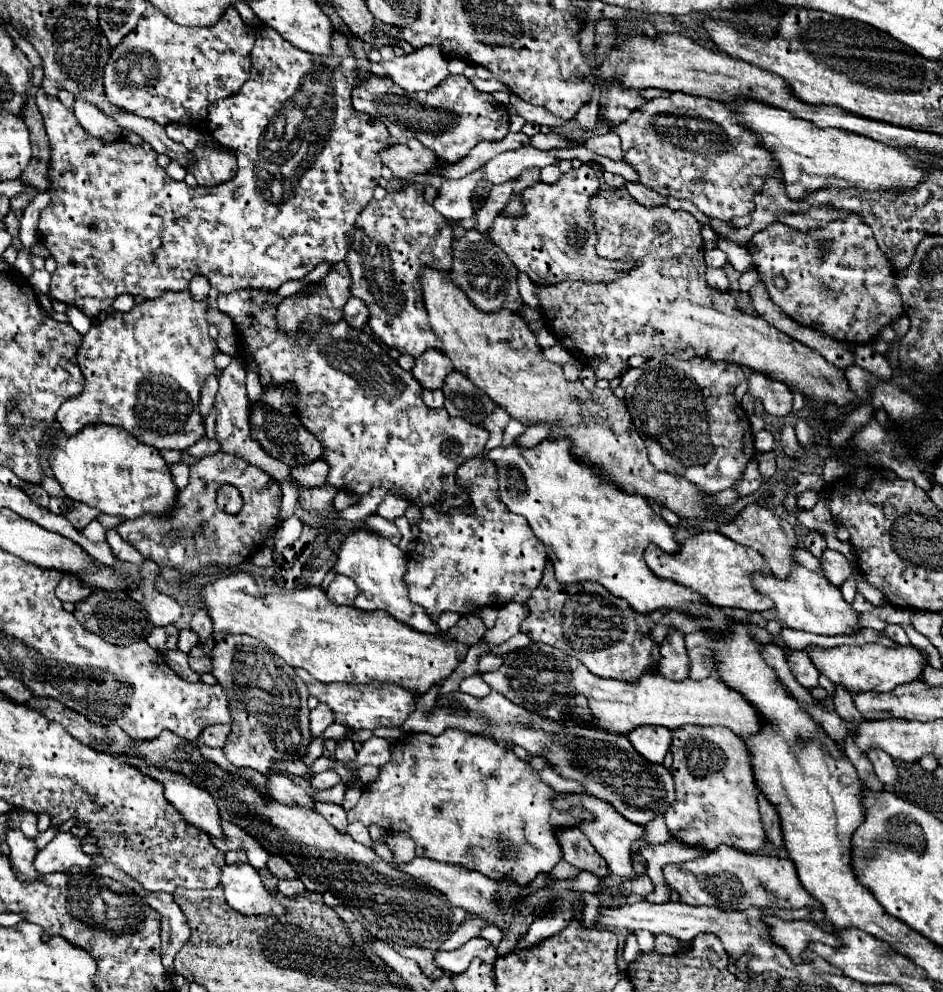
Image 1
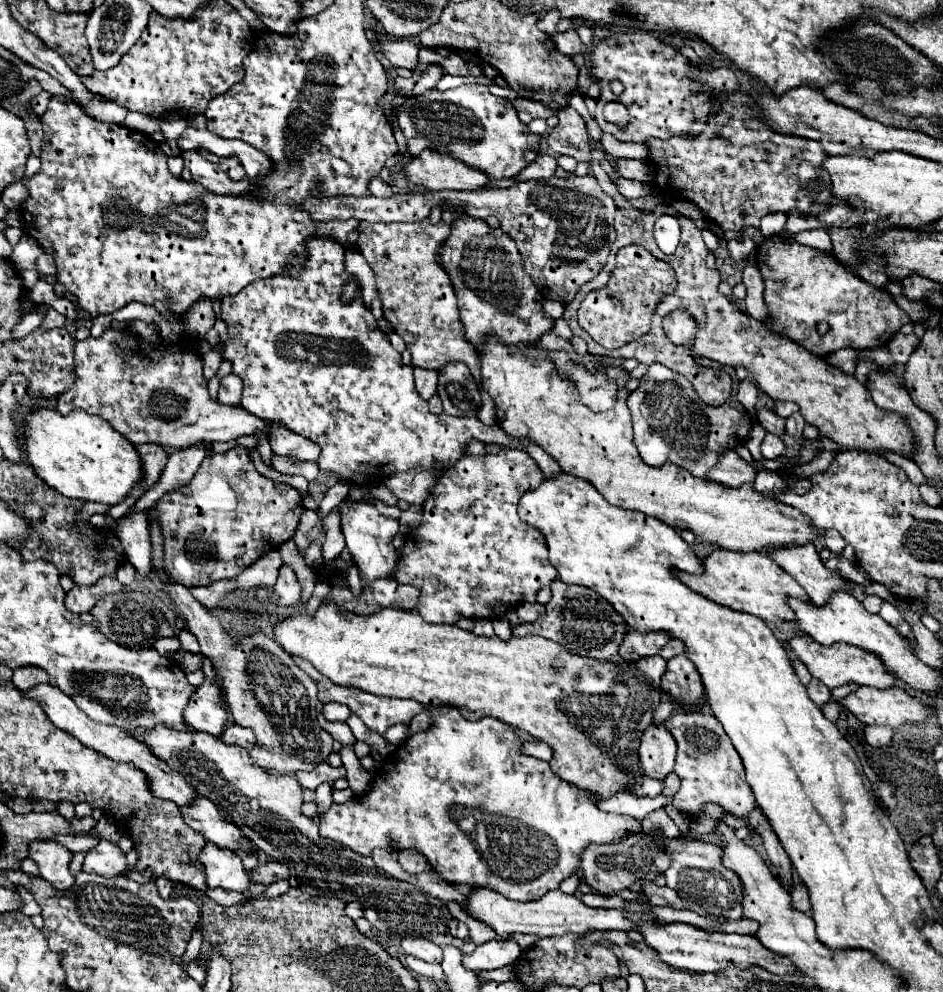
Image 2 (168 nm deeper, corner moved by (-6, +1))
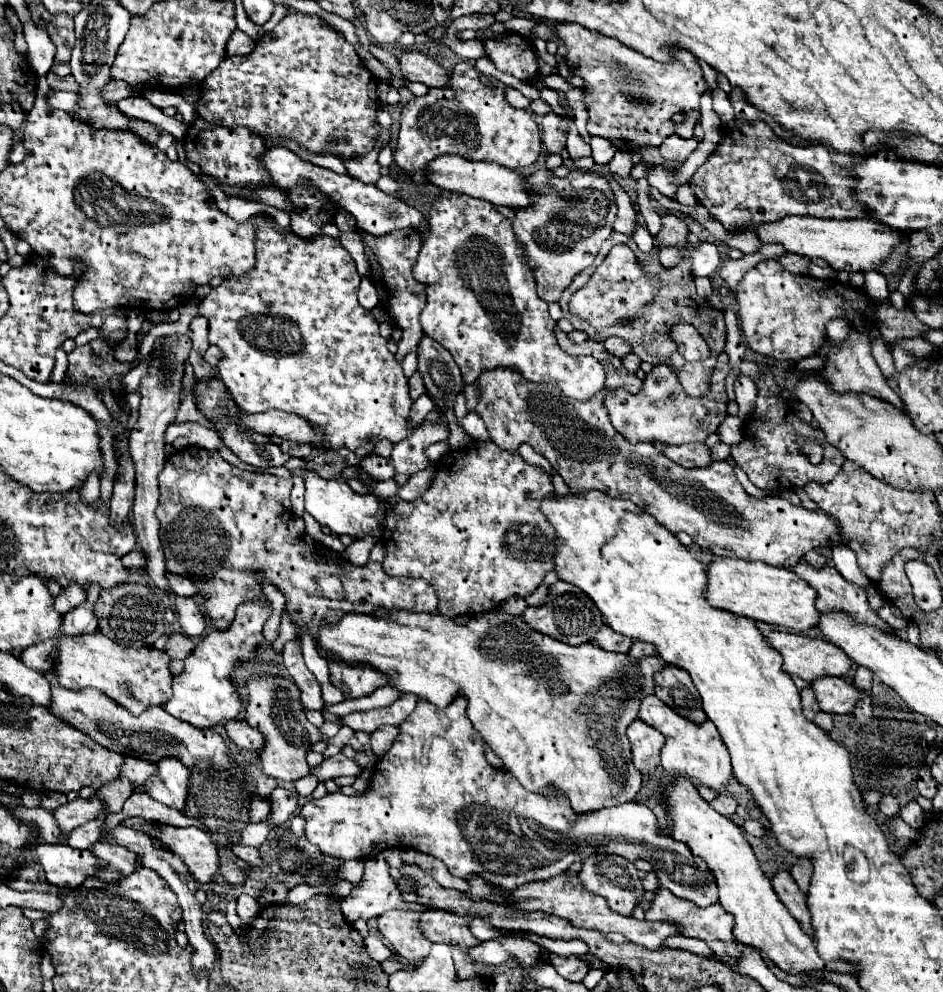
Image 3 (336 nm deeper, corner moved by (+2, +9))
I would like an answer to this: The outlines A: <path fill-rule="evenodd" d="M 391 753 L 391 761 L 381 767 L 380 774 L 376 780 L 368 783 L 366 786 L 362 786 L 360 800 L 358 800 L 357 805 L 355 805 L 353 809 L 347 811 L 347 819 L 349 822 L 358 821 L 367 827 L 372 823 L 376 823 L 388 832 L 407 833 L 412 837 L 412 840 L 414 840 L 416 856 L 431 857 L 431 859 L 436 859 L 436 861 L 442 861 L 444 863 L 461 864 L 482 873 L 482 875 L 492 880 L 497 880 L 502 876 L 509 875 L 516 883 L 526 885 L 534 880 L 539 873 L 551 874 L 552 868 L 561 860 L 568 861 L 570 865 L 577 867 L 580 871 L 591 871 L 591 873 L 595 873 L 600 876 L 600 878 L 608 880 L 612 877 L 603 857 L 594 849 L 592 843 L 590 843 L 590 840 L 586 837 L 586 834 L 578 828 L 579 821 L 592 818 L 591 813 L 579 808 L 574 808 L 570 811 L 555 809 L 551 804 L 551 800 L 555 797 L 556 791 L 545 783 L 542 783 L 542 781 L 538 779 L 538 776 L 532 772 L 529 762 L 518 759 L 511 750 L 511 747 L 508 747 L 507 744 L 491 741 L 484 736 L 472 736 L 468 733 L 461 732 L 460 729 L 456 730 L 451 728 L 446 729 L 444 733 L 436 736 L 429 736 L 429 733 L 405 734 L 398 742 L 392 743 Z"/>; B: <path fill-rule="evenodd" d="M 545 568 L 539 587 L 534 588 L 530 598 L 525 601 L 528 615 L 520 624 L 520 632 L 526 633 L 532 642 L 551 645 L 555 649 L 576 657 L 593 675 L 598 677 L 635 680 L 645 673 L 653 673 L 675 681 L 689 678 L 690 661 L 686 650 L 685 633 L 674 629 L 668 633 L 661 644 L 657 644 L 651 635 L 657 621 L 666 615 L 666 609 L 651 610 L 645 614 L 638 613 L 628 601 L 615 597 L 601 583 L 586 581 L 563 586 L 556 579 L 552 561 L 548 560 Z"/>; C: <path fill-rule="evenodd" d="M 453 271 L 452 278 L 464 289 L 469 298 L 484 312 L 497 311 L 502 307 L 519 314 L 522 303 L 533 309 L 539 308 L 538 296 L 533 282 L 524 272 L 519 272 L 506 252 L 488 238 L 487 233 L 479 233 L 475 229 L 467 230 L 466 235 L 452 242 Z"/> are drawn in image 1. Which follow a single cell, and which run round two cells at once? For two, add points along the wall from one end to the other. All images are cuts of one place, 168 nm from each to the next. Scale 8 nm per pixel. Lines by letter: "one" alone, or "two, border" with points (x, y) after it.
A: two, border (577, 826), (562, 826), (554, 832), (562, 859)
B: two, border (659, 644), (658, 659), (659, 673)
C: two, border (519, 272), (516, 275), (516, 284), (523, 302)

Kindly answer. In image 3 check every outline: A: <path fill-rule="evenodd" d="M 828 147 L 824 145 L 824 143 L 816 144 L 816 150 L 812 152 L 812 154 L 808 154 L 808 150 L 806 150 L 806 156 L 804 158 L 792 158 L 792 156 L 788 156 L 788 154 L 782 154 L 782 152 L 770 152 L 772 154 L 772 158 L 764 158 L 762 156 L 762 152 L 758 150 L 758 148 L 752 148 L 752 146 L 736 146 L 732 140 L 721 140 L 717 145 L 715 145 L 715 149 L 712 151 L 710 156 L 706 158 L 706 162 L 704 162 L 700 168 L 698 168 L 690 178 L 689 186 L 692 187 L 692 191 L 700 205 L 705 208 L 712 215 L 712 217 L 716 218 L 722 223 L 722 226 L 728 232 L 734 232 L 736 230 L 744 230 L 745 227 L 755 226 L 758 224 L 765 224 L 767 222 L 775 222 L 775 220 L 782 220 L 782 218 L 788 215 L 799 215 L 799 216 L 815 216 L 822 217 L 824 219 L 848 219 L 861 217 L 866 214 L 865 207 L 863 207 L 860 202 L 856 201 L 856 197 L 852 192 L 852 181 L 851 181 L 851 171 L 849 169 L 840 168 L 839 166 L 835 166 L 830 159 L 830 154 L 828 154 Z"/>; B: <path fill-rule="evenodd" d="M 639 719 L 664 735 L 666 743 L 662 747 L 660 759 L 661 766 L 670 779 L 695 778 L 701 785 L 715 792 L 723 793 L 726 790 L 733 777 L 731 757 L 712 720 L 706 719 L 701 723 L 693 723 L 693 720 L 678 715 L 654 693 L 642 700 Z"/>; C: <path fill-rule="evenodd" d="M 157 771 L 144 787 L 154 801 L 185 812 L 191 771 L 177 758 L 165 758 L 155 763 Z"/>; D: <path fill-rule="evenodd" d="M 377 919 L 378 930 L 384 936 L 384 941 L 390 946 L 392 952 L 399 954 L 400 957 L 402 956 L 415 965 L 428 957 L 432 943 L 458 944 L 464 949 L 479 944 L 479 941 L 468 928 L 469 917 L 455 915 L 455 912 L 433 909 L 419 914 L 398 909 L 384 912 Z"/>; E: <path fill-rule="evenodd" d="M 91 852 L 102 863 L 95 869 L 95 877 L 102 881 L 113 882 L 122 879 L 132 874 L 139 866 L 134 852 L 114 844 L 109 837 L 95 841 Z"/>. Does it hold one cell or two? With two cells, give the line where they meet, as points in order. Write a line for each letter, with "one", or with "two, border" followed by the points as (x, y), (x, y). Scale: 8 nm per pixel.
A: one
B: one
C: one
D: two, border (420, 914), (418, 916), (418, 929), (431, 943)
E: one

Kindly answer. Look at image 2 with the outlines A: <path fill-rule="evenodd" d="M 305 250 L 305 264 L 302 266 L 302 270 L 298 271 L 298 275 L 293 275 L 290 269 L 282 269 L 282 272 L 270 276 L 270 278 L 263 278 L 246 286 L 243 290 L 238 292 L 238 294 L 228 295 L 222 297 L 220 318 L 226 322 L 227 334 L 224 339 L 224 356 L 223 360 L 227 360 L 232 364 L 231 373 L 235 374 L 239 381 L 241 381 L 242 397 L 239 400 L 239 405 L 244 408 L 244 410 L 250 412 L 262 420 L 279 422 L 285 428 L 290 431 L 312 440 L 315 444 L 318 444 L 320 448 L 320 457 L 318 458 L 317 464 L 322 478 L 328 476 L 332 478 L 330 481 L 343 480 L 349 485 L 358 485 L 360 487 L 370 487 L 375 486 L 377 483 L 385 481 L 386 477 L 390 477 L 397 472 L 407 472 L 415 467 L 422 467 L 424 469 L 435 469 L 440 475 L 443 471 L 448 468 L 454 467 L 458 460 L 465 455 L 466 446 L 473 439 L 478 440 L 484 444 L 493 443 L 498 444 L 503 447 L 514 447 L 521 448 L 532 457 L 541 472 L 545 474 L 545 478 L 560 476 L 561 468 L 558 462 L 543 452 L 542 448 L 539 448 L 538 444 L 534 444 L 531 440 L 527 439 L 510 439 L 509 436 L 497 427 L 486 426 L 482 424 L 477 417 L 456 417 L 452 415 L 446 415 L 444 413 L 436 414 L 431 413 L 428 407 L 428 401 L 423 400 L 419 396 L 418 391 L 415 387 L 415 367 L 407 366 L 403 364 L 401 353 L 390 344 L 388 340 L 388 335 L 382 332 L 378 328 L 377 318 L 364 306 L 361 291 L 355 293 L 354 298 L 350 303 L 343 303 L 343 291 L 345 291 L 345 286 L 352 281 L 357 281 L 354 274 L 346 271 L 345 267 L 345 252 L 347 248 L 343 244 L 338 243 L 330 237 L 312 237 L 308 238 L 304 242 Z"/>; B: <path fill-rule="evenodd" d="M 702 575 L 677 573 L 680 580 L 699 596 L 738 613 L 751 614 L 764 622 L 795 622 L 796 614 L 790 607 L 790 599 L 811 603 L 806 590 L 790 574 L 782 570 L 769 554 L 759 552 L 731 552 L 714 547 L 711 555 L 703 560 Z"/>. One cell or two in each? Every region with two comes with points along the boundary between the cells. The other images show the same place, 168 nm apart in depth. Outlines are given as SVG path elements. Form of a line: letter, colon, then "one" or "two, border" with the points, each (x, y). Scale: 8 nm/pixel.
A: one
B: one

